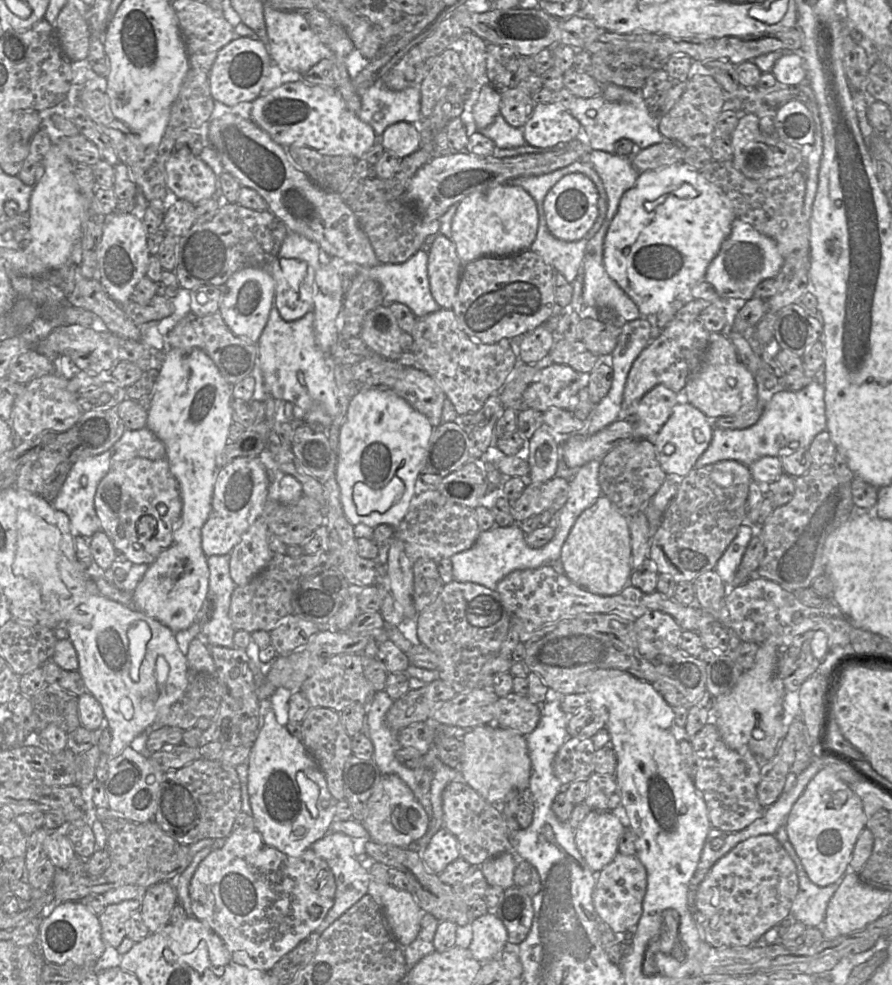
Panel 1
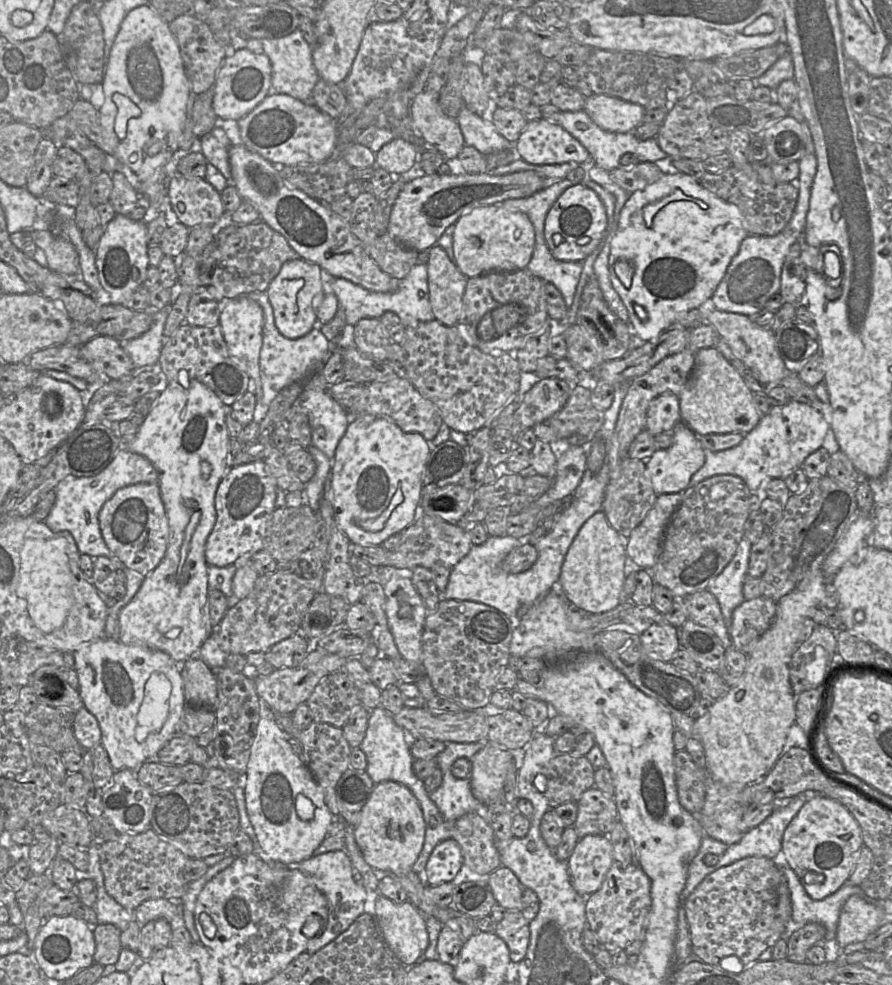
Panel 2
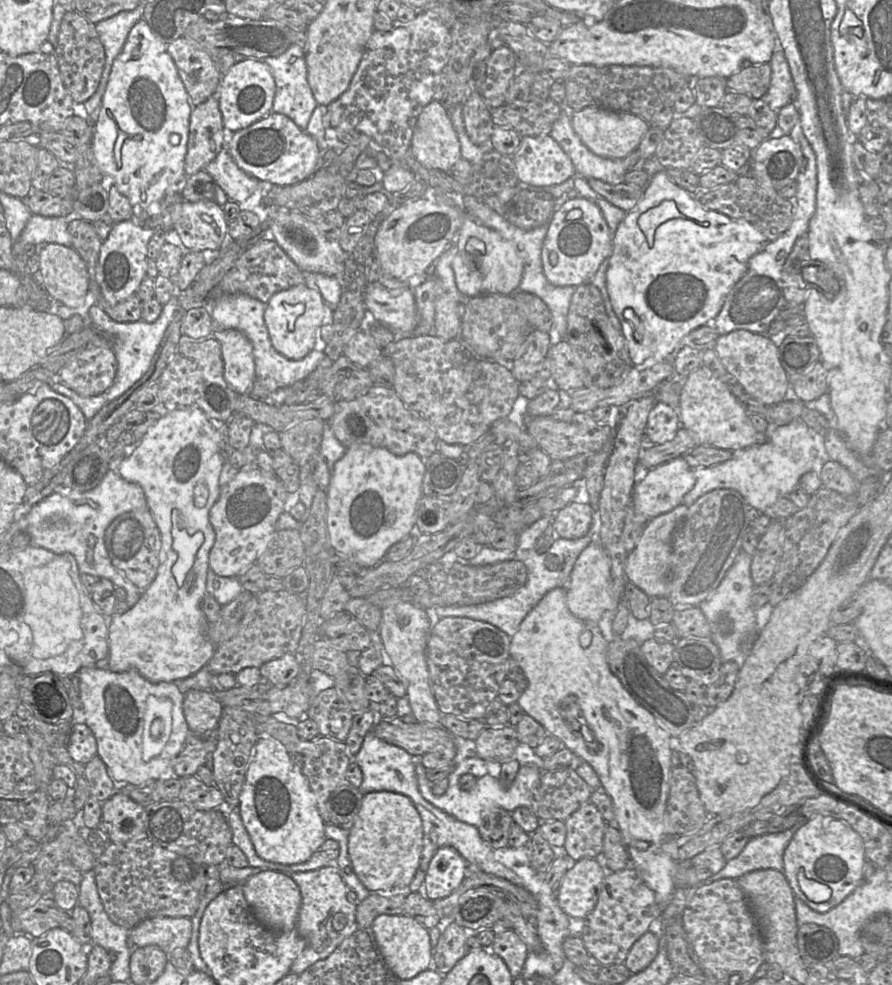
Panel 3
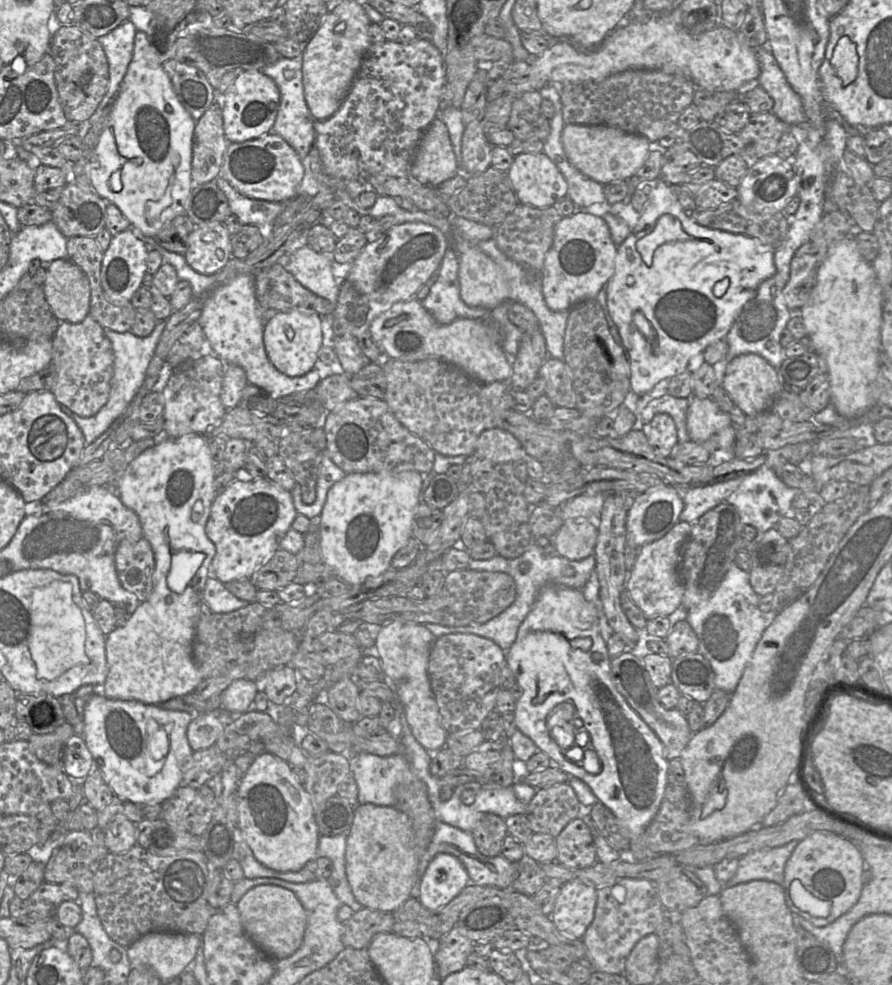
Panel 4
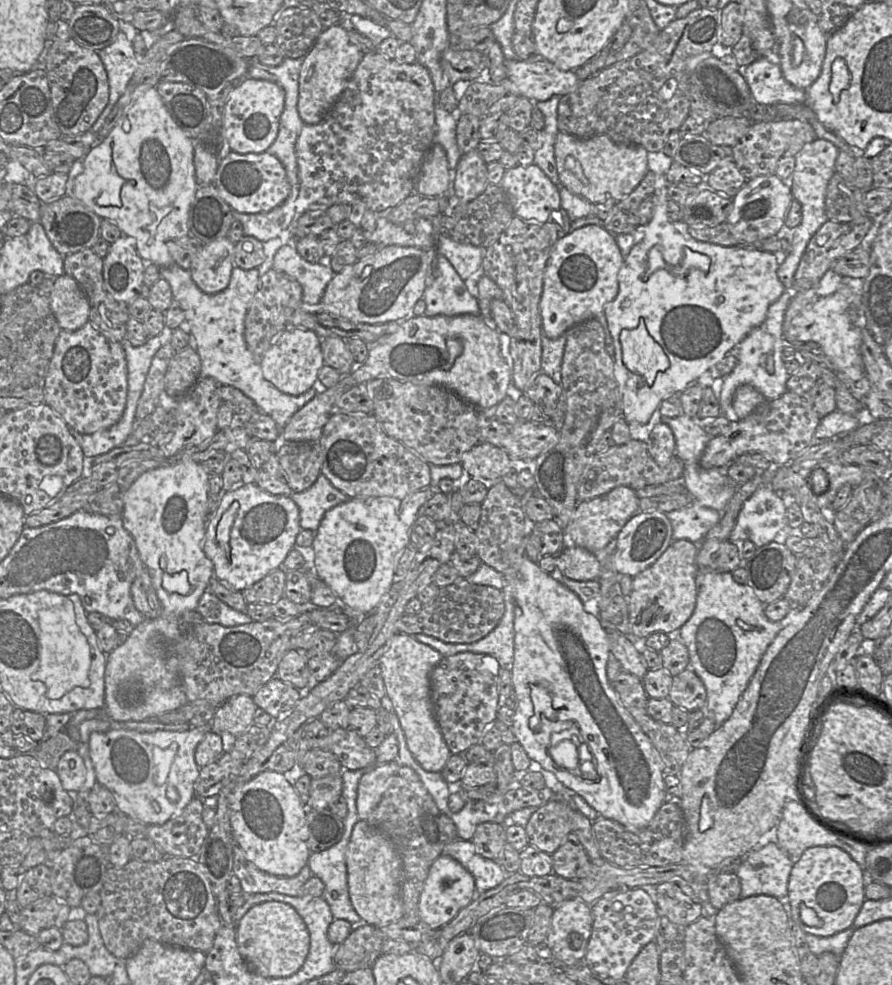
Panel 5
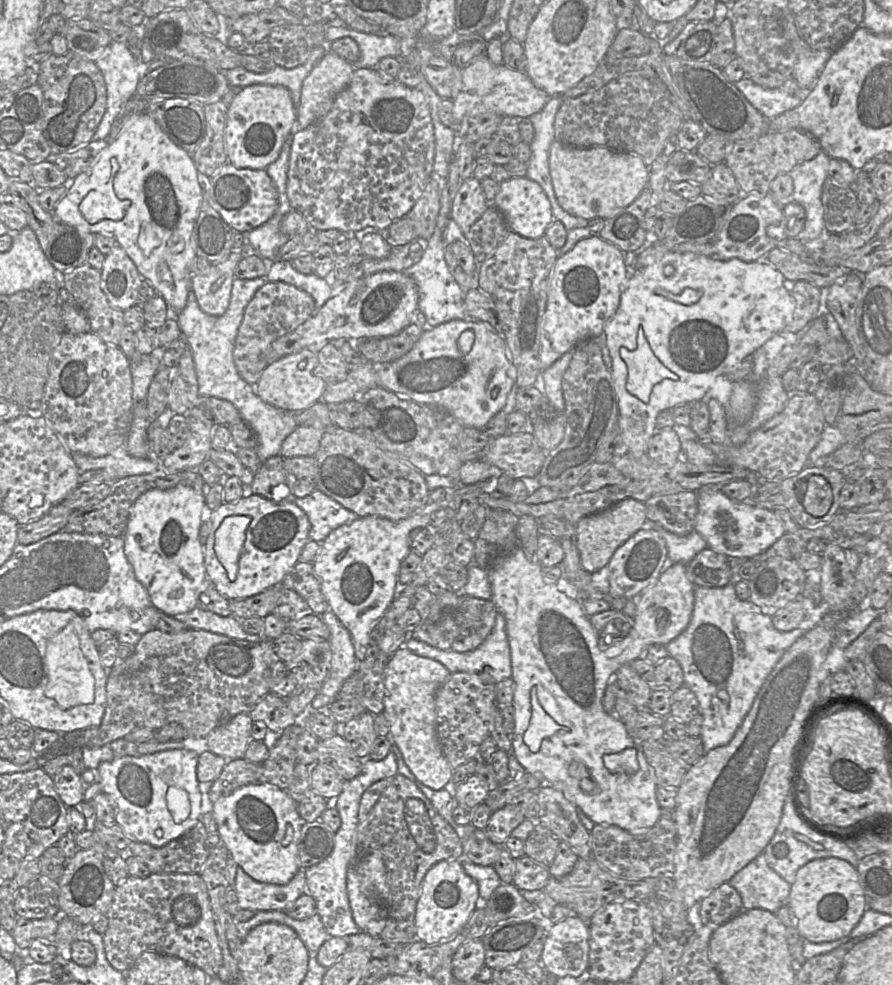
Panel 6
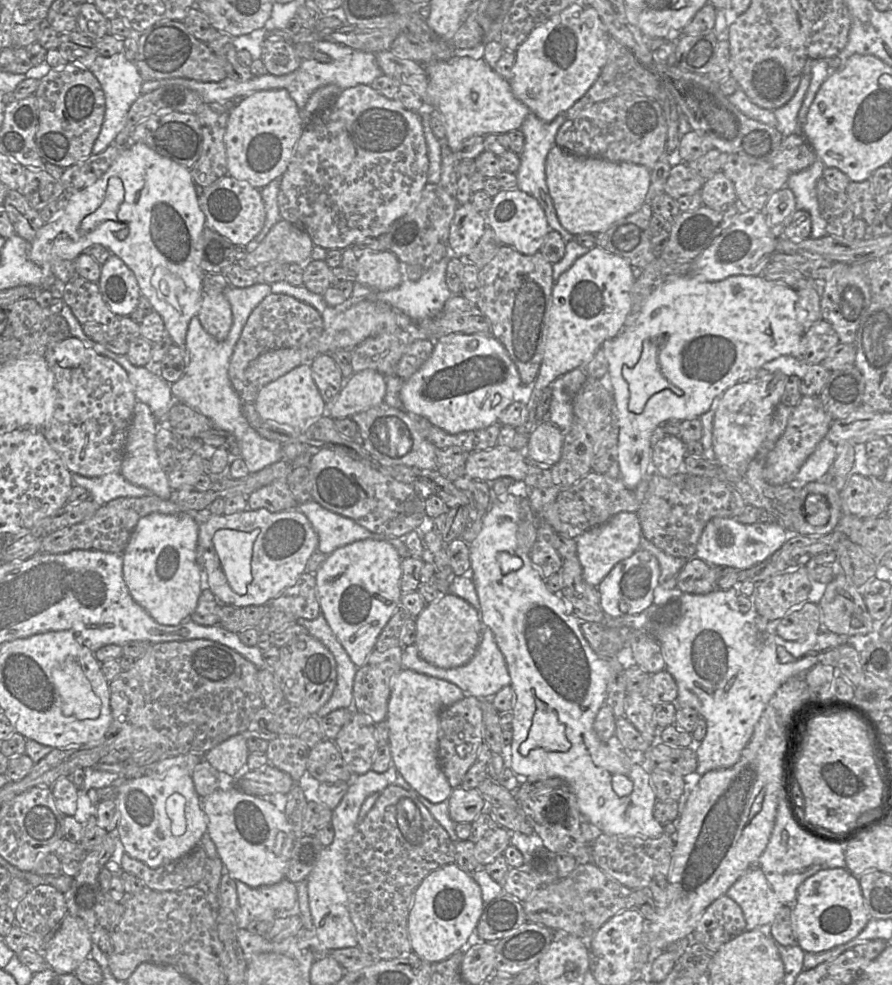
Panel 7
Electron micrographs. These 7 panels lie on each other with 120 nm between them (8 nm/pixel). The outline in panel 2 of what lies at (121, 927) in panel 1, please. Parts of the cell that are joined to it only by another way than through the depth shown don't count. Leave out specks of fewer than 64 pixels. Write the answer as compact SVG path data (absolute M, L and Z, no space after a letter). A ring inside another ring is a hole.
M99 924L94 928L94 962L102 966L115 964L122 948L121 931L113 924Z

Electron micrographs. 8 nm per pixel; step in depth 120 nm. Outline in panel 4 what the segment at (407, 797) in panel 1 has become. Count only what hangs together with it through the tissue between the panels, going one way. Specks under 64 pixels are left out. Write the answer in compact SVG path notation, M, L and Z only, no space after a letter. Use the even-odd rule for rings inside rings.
M366 803L356 807L345 859L352 892L363 907L394 913L412 897L420 859L411 821L395 806Z

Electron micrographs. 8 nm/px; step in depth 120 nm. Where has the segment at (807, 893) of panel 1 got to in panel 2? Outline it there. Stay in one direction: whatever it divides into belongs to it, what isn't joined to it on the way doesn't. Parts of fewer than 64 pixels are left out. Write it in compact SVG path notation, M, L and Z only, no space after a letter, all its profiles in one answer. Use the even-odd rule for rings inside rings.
M782 850L773 859L786 879L792 906L791 925L805 925L816 922L826 929L826 940L836 940L836 932L841 909L852 895L865 895L858 885L848 881L835 893L822 900L813 900L806 893L796 873L789 866Z

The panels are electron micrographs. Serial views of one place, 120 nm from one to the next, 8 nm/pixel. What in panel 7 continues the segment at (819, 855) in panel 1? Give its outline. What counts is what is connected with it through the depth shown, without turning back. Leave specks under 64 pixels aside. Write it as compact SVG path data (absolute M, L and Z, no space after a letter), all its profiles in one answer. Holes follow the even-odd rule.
M847 868L817 872L799 889L791 908L793 931L798 946L805 952L822 952L847 943L864 929L870 919L859 878Z

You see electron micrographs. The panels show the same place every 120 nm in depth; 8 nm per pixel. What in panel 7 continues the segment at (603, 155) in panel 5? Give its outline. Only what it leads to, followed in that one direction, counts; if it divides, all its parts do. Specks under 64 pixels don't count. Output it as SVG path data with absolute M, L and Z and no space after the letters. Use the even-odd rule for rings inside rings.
M554 145L546 158L546 181L557 217L572 235L598 234L638 210L646 202L650 170L631 162L581 157Z

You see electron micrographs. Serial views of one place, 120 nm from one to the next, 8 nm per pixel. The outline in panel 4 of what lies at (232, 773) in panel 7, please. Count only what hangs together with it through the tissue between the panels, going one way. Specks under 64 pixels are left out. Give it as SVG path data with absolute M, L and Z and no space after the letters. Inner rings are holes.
M249 679L234 680L220 695L221 708L233 716L251 710L257 694L256 683Z

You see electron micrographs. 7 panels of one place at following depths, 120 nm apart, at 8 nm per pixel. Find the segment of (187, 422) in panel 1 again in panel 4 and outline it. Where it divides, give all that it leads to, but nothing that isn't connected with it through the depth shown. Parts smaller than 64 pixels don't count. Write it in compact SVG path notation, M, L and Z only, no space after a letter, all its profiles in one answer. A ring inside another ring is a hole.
M206 434L166 437L144 450L126 469L121 479L119 498L137 514L143 537L152 547L154 585L148 599L140 602L126 624L116 627L106 636L108 674L101 693L104 696L158 705L192 693L201 682L202 676L193 659L192 649L208 571L215 555L215 546L205 531L215 499L215 479Z

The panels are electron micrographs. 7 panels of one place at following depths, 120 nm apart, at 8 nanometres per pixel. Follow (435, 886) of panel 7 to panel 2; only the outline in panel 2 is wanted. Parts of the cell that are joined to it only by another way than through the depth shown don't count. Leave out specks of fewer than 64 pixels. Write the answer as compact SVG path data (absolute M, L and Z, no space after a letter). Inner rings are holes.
M452 838L444 840L435 846L428 859L424 881L431 887L452 882L462 865L463 856L458 843Z

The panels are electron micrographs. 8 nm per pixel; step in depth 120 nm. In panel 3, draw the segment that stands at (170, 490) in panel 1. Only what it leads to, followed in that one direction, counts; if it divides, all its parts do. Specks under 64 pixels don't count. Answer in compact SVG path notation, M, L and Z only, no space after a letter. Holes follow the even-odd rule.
M148 507L126 512L115 518L105 530L104 541L112 564L137 588L144 591L156 576L162 546L160 531Z

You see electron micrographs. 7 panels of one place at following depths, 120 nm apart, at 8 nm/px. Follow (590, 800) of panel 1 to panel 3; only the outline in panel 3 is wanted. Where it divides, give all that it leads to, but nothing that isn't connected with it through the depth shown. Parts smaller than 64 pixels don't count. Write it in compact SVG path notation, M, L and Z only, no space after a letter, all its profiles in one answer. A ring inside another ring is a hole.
M587 801L575 810L566 820L566 838L562 847L571 859L597 858L603 849L606 827L596 806Z

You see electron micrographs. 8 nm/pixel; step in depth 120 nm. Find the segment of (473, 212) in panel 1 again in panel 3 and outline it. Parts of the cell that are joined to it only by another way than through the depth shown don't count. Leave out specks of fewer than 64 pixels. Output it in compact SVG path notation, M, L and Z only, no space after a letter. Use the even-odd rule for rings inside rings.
M470 217L461 224L455 239L456 255L453 271L456 286L464 298L484 294L513 295L518 289L523 262L511 242Z

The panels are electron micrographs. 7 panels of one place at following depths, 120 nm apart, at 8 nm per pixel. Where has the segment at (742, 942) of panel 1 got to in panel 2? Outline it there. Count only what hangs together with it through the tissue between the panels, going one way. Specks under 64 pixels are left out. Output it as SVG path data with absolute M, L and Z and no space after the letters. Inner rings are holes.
M762 856L745 857L730 865L721 867L708 874L701 881L701 883L695 888L695 890L690 894L685 904L686 917L690 929L690 938L692 943L693 955L699 958L704 963L710 965L719 965L723 958L735 956L739 959L740 964L742 965L743 968L757 961L761 956L761 954L767 949L771 949L781 937L786 937L784 923L782 922L781 918L778 916L778 910L777 910L778 894L781 885L783 885L783 878L784 878L783 873L774 863L773 859L769 859L767 857L762 857Z

